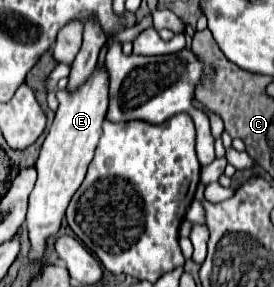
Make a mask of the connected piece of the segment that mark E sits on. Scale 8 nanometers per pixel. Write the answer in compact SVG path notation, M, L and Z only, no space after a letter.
M98 70L90 76L90 80L74 94L68 94L66 90L58 90L56 98L60 102L54 124L50 126L50 132L42 144L40 158L36 162L38 170L38 180L36 186L30 194L30 204L28 204L28 216L26 216L26 226L28 226L28 236L30 236L30 264L40 266L44 262L44 252L46 252L46 240L50 236L56 236L66 208L70 204L70 198L74 192L80 188L86 168L94 158L94 150L98 144L98 138L102 134L102 120L106 118L106 108L108 108L108 76L106 70Z

